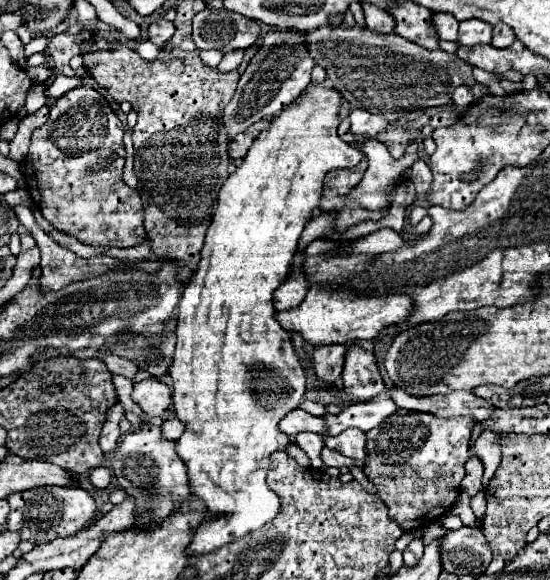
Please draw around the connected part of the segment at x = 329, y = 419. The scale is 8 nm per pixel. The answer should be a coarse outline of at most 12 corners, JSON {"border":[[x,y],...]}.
{"border":[[383,390],[369,402],[355,402],[339,414],[325,414],[325,434],[355,426],[379,426],[397,410]]}

